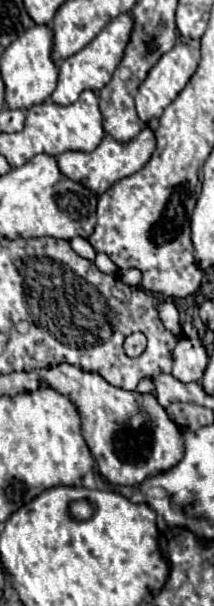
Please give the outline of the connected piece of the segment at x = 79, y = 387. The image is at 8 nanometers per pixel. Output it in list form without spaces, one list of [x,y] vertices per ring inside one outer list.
[[[60,363],[54,367],[42,369],[42,385],[48,385],[62,395],[66,395],[82,421],[82,435],[98,463],[100,473],[114,485],[138,485],[150,475],[158,475],[162,471],[168,471],[174,467],[182,455],[184,455],[184,441],[180,435],[180,427],[166,415],[164,407],[156,401],[152,393],[138,393],[138,391],[124,391],[108,381],[104,381],[98,373],[82,371],[80,367],[74,367],[70,363]]]

